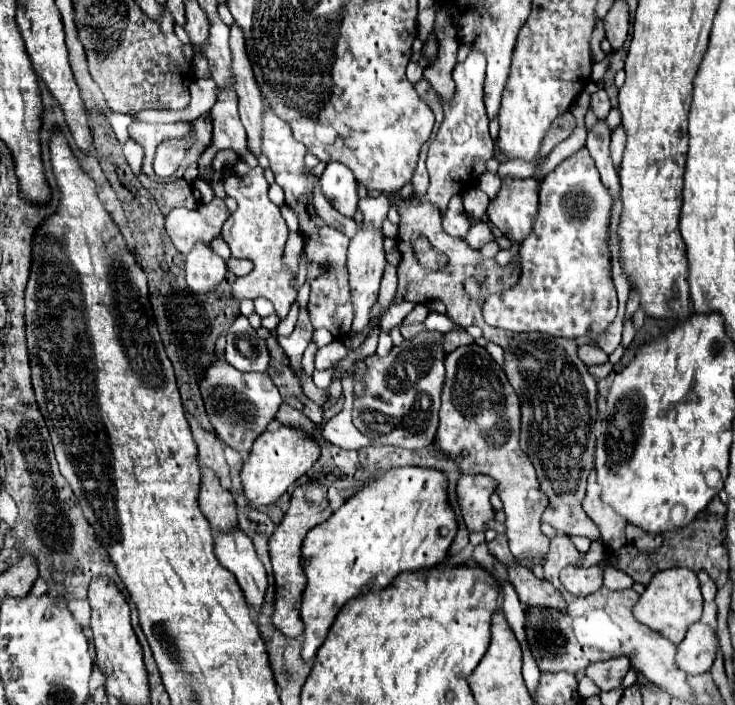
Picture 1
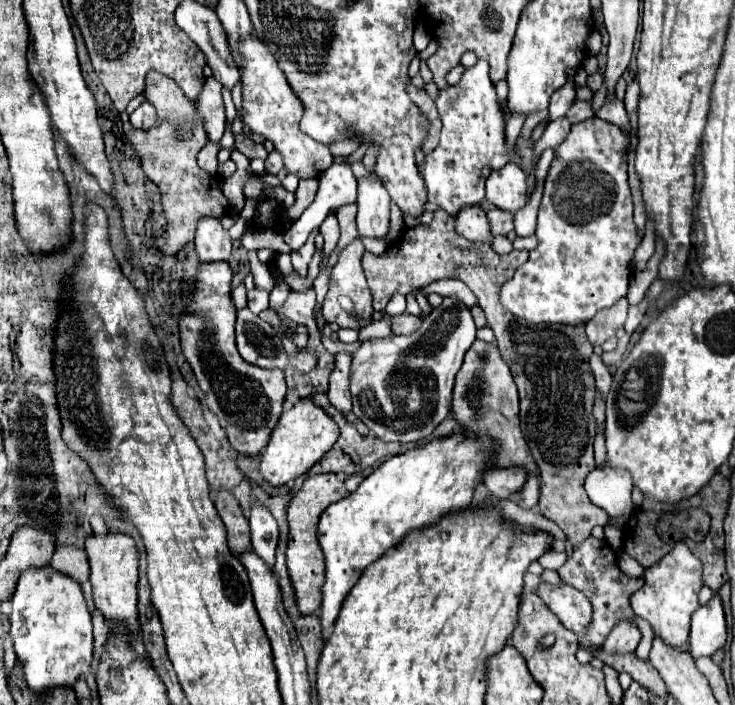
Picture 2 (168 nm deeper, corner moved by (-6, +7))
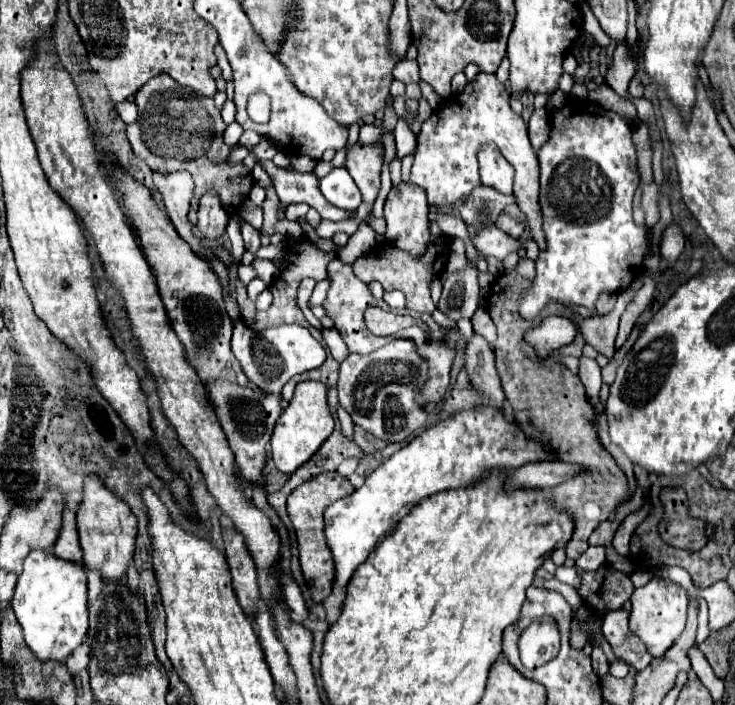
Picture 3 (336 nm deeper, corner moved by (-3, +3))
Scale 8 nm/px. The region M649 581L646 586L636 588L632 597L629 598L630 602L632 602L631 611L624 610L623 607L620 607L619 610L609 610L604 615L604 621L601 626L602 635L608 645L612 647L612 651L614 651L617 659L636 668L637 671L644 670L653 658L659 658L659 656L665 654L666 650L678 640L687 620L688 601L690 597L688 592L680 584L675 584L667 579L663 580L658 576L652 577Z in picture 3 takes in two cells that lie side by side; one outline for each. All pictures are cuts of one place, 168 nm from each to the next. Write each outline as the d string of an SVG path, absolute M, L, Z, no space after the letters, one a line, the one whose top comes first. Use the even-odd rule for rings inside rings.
M655 576L649 581L646 586L636 588L632 597L629 598L632 602L629 627L632 635L637 636L641 643L644 643L648 655L659 658L678 640L680 633L684 630L690 596L680 584L670 580Z
M623 607L619 610L609 610L604 615L601 632L617 659L636 668L637 671L642 671L653 658L652 655L648 655L644 643L632 635L629 627L630 614L631 611L624 610Z

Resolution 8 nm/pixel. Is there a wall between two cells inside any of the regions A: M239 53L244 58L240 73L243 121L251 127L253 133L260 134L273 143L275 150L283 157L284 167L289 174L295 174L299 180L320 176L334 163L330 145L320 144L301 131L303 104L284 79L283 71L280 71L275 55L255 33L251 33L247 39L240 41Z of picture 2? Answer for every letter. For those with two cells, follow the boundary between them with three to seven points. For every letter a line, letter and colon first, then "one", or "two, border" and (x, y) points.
A: one

